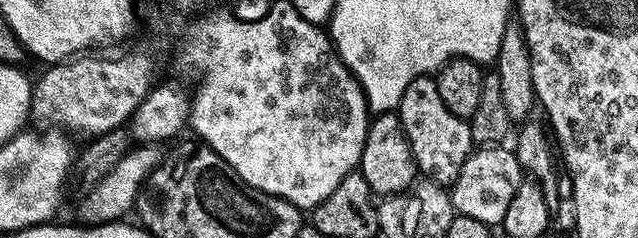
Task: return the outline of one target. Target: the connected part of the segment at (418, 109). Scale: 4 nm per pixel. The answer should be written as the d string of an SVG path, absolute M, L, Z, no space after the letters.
M432 74L415 77L404 90L402 101L395 111L401 117L418 172L430 183L454 184L464 163L475 150L470 120L455 117L455 113L443 105L439 85Z

